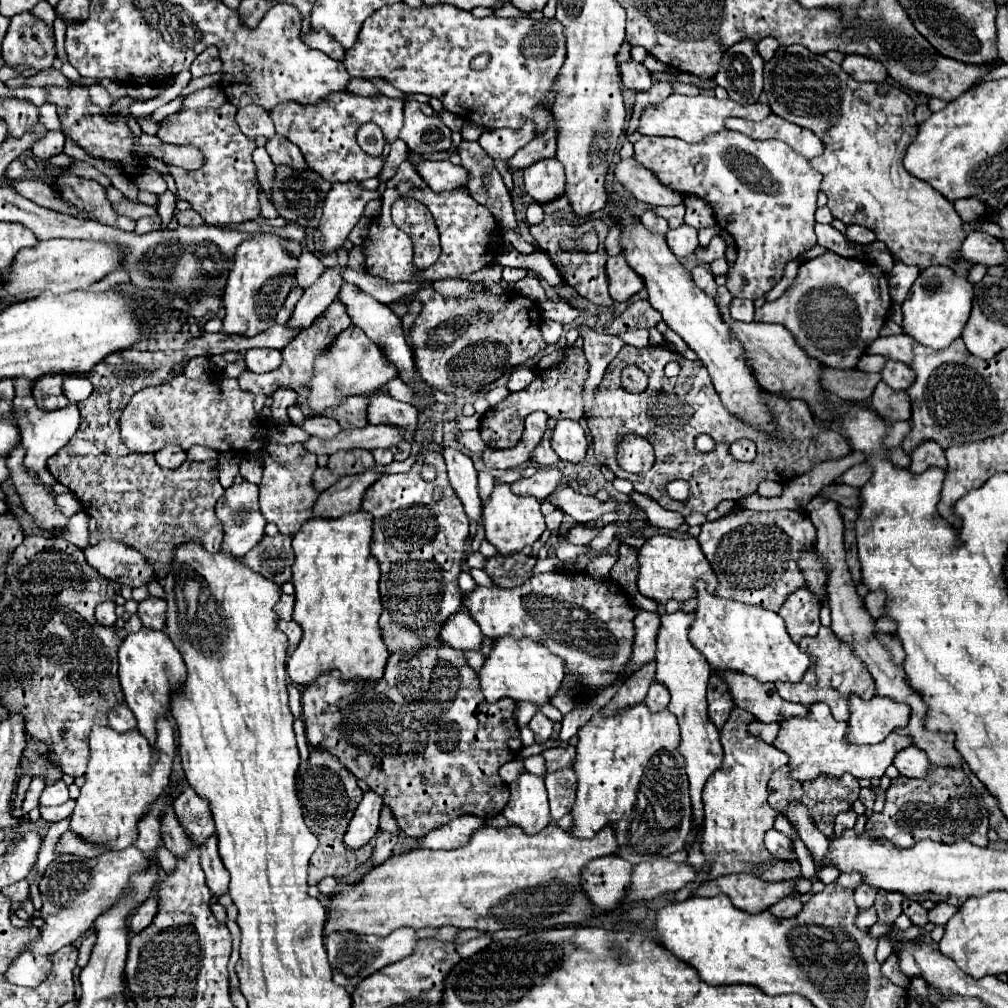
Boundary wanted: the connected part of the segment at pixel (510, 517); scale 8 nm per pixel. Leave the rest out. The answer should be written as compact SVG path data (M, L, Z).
M508 484L496 486L488 504L484 506L484 528L486 528L486 540L502 556L512 556L512 554L524 550L526 546L532 546L546 532L544 516L540 512L540 502L530 496L528 498L514 496Z

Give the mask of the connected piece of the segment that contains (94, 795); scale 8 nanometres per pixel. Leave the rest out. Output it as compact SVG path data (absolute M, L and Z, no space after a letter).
M164 718L158 720L156 750L160 752L160 760L152 768L152 748L138 730L120 734L104 726L92 728L92 756L86 770L86 784L82 786L76 808L70 816L70 830L78 838L90 844L102 844L110 850L124 850L136 840L138 820L148 812L150 804L162 794L162 790L170 782L170 770L174 760L174 730Z

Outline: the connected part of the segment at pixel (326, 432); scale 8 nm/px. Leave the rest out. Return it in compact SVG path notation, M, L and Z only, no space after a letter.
M314 416L314 418L306 418L298 424L304 432L308 432L310 436L318 436L318 438L332 438L336 434L342 432L340 424L336 424L336 420L332 418L322 418L322 416Z

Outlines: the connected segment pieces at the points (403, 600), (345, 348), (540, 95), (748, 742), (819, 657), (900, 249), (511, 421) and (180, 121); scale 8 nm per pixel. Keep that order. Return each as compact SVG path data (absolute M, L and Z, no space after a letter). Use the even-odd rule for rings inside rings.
M430 450L420 454L410 472L376 480L362 498L362 510L372 514L374 534L370 552L380 564L380 594L384 606L380 616L382 638L390 652L412 654L416 648L438 640L442 624L462 606L458 574L468 538L468 516L448 482L442 454ZM424 462L438 470L434 482L420 478ZM434 488L444 492L444 498L438 502L432 496Z
M356 326L344 330L334 346L320 354L320 358L314 360L314 376L310 380L310 408L314 412L322 412L326 408L334 408L340 404L342 396L350 394L364 394L364 392L374 392L392 378L398 378L396 366L384 358L384 352L380 350L378 344L368 340L364 332Z
M404 2L382 6L370 18L366 18L356 44L346 50L344 66L352 78L382 78L404 94L426 94L442 102L442 106L452 114L468 114L468 118L484 128L522 128L528 120L534 122L534 132L544 134L552 122L552 114L546 112L544 100L552 90L558 70L566 58L564 28L560 22L552 20L532 20L532 18L474 18L470 12L456 10L454 6L422 6L410 8ZM482 54L490 54L490 62L484 72L476 72L468 62Z
M734 708L732 710L732 714L730 714L730 718L726 720L726 724L724 724L724 728L720 730L720 742L722 742L722 748L724 748L724 764L722 764L722 768L718 770L718 772L714 772L712 776L710 776L710 780L706 782L706 788L704 788L704 826L702 826L702 854L704 854L704 858L710 862L710 872L708 872L708 876L710 878L720 878L720 876L728 876L728 874L738 874L738 872L750 872L750 874L754 874L756 878L760 878L760 880L768 880L768 882L778 882L778 880L794 880L794 878L801 877L801 869L800 864L796 861L796 864L790 864L790 862L778 862L778 860L772 860L770 858L770 852L766 850L766 846L764 846L764 834L766 834L766 830L770 830L772 826L774 826L774 820L776 820L776 816L778 816L778 812L768 804L768 788L766 788L766 784L768 784L768 780L770 780L770 776L774 774L774 770L778 770L780 766L784 766L784 764L788 764L788 756L784 754L784 752L780 752L778 748L774 748L774 746L770 746L770 744L766 744L762 738L756 738L756 736L752 736L750 732L748 732L748 724L752 722L754 718L748 714L748 712L744 712L744 710L740 710L740 708ZM772 860L772 866L768 866L768 868L764 868L764 872L756 872L756 868L758 866L762 866L764 862L770 862Z
M820 628L820 632L814 638L804 638L800 640L800 650L804 650L806 654L814 656L814 664L808 668L808 672L804 674L802 682L776 682L776 690L778 694L788 700L788 702L800 702L804 706L816 704L816 702L826 702L832 710L832 716L840 722L848 720L848 698L850 694L860 694L864 696L866 690L870 690L872 684L872 676L870 672L864 668L864 662L854 654L852 646L838 640L834 636L834 632L830 628Z
M780 46L774 60L764 66L764 92L772 112L784 120L790 120L798 126L812 130L822 142L824 152L810 160L822 178L822 192L828 196L828 208L832 216L844 224L858 224L870 228L876 234L876 240L884 242L890 254L908 264L926 270L930 266L948 266L960 278L968 278L972 262L960 256L960 246L966 238L964 220L954 210L954 204L936 192L924 180L914 178L902 166L906 148L916 138L918 128L914 120L914 102L912 98L886 82L886 94L880 90L882 84L856 82L848 76L842 66L834 64L826 56L812 54L804 46Z
M566 348L564 350L564 358L552 366L552 368L538 368L534 366L534 380L530 386L526 386L524 390L520 392L514 392L514 394L508 394L502 402L498 402L496 406L490 406L486 410L486 414L482 416L482 422L480 422L480 434L482 434L482 440L486 442L488 448L512 448L520 442L520 436L524 432L524 420L528 414L532 412L546 412L548 414L548 426L546 426L546 434L544 438L540 440L540 444L534 448L532 452L532 460L540 466L554 466L558 464L558 456L556 452L552 452L550 448L550 432L552 432L552 426L554 422L558 422L560 418L570 418L570 420L580 420L584 416L584 402L582 402L582 392L584 392L584 380L588 378L588 366L586 366L586 360L582 356L582 352L578 354L576 348Z
M226 102L220 108L198 108L186 110L168 116L162 120L162 128L158 130L160 140L170 144L192 144L200 148L206 156L204 168L196 172L184 172L182 168L168 166L172 178L178 186L178 198L192 204L192 208L204 218L206 224L242 224L248 220L256 220L260 216L258 202L258 182L256 166L252 162L252 152L256 142L244 136L234 120L238 108Z

